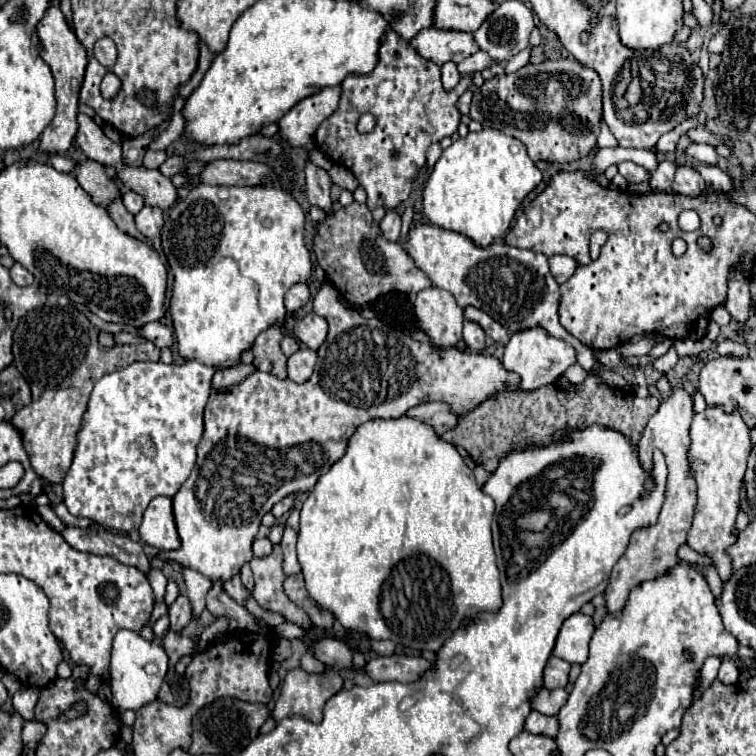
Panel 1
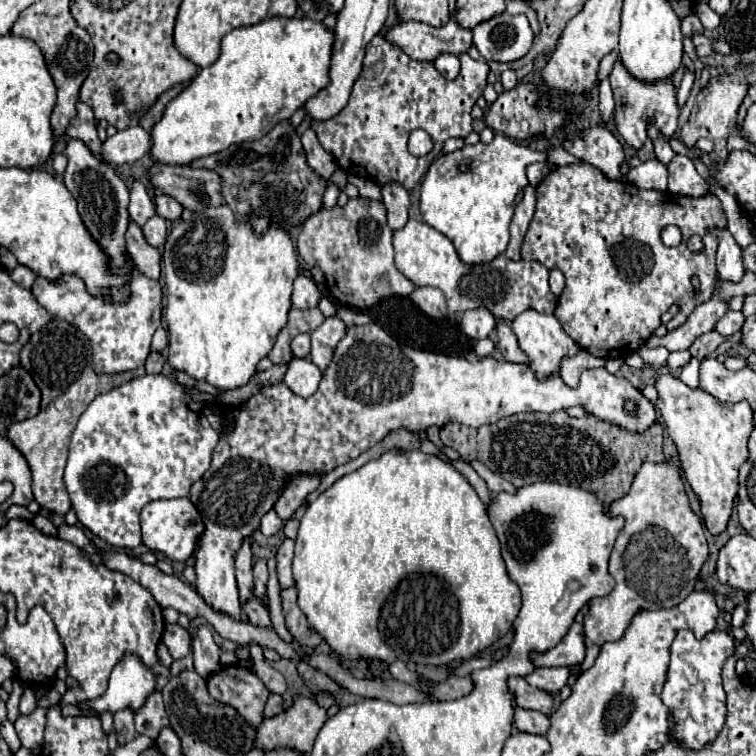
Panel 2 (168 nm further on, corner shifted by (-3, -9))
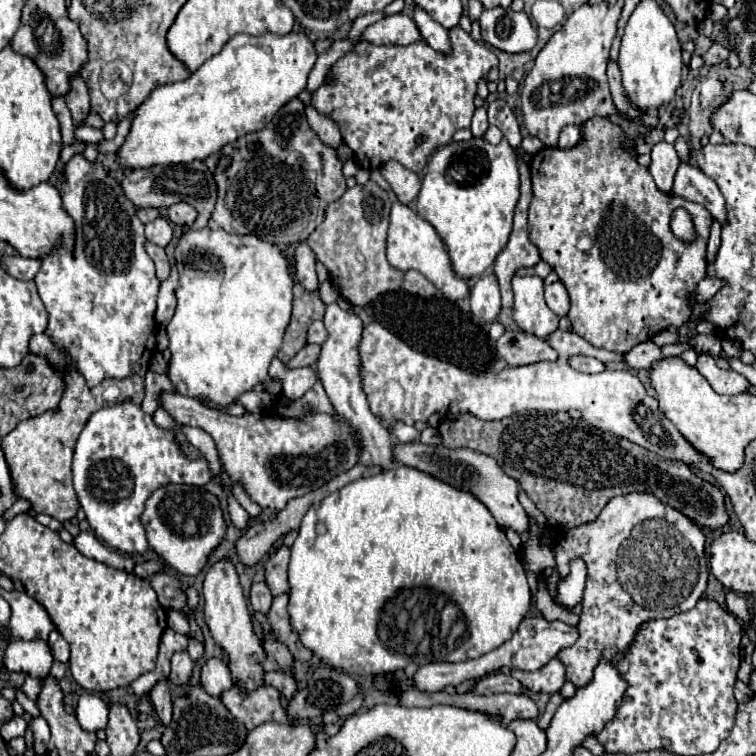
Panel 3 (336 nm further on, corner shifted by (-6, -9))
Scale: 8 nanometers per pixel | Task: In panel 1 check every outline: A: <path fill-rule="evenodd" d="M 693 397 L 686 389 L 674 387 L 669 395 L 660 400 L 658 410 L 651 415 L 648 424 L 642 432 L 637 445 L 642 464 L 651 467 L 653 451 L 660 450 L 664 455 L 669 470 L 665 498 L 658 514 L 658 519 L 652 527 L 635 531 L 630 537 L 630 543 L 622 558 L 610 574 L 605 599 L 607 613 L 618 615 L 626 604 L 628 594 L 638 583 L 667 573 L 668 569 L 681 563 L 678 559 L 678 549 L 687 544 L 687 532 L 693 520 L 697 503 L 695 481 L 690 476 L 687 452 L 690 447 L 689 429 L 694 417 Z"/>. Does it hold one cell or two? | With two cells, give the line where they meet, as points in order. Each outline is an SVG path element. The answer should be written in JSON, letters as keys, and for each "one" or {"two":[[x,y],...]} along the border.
{"A":"one"}

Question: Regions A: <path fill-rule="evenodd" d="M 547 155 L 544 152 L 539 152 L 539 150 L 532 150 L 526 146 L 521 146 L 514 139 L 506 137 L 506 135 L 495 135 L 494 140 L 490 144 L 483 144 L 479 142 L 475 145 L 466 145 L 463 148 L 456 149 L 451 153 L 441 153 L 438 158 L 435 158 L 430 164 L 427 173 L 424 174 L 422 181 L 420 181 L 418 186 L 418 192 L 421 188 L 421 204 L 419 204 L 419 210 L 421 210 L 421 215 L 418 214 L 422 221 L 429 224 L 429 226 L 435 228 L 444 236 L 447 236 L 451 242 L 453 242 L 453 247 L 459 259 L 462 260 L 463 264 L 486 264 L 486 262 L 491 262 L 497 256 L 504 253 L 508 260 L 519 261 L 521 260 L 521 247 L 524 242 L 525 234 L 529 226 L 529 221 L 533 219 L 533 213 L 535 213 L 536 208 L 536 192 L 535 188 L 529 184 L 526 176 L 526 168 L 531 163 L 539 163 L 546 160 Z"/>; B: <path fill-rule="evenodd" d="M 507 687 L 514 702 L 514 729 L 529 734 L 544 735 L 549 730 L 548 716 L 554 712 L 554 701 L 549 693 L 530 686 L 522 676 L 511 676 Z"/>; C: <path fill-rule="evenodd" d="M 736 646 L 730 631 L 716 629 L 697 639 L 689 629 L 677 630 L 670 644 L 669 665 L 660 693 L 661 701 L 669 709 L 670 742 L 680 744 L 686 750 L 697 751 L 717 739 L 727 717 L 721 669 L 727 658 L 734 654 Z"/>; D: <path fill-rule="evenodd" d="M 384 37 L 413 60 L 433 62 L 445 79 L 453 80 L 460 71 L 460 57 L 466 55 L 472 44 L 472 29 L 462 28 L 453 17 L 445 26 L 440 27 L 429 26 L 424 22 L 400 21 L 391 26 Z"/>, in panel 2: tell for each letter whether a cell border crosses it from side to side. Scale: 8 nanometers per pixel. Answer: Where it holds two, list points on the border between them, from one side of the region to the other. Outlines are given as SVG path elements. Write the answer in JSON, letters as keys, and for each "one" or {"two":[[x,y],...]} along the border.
{"A":{"two":[[528,183],[523,188],[522,195],[514,207],[509,223],[509,238],[504,253]]},"B":{"two":[[515,705],[542,711],[547,716]]},"C":"one","D":{"two":[[459,57],[451,52],[442,52],[433,62]]}}

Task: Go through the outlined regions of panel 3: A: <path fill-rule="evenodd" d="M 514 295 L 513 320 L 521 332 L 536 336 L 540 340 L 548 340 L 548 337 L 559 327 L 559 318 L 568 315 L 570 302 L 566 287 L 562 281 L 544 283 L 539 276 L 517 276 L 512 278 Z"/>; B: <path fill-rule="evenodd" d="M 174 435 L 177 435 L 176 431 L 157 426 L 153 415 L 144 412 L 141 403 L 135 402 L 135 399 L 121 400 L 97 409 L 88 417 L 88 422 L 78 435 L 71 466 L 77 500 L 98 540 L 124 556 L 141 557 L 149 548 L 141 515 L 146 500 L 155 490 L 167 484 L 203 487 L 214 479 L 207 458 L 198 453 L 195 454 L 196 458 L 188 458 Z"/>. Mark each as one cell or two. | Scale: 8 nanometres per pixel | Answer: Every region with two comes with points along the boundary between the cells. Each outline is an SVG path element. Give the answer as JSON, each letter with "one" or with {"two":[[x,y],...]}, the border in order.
{"A":{"two":[[544,283],[542,295],[544,301],[559,317]]},"B":"one"}

